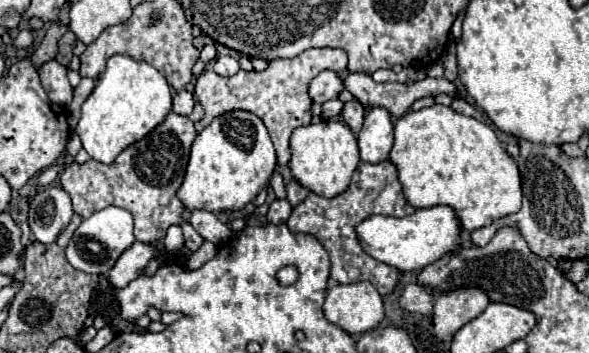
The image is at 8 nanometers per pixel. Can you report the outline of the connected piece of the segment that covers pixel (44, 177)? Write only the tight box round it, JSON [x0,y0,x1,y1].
[37,165,65,187]

